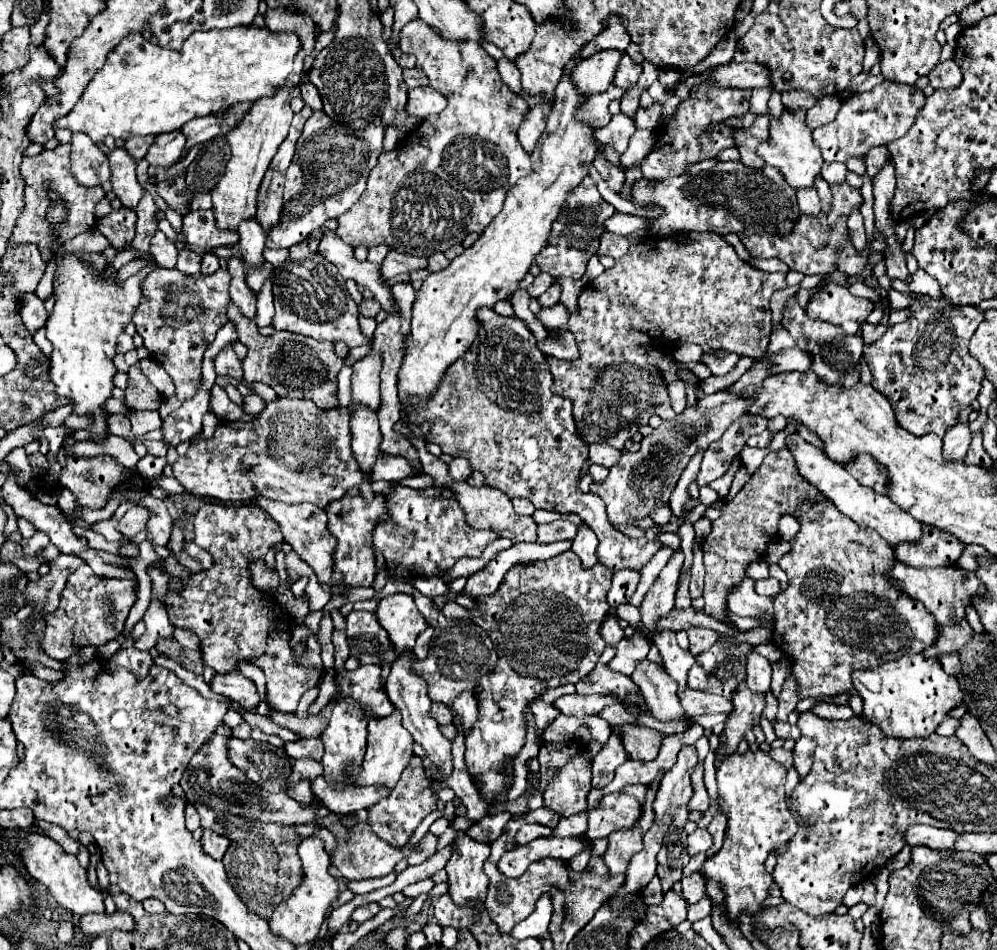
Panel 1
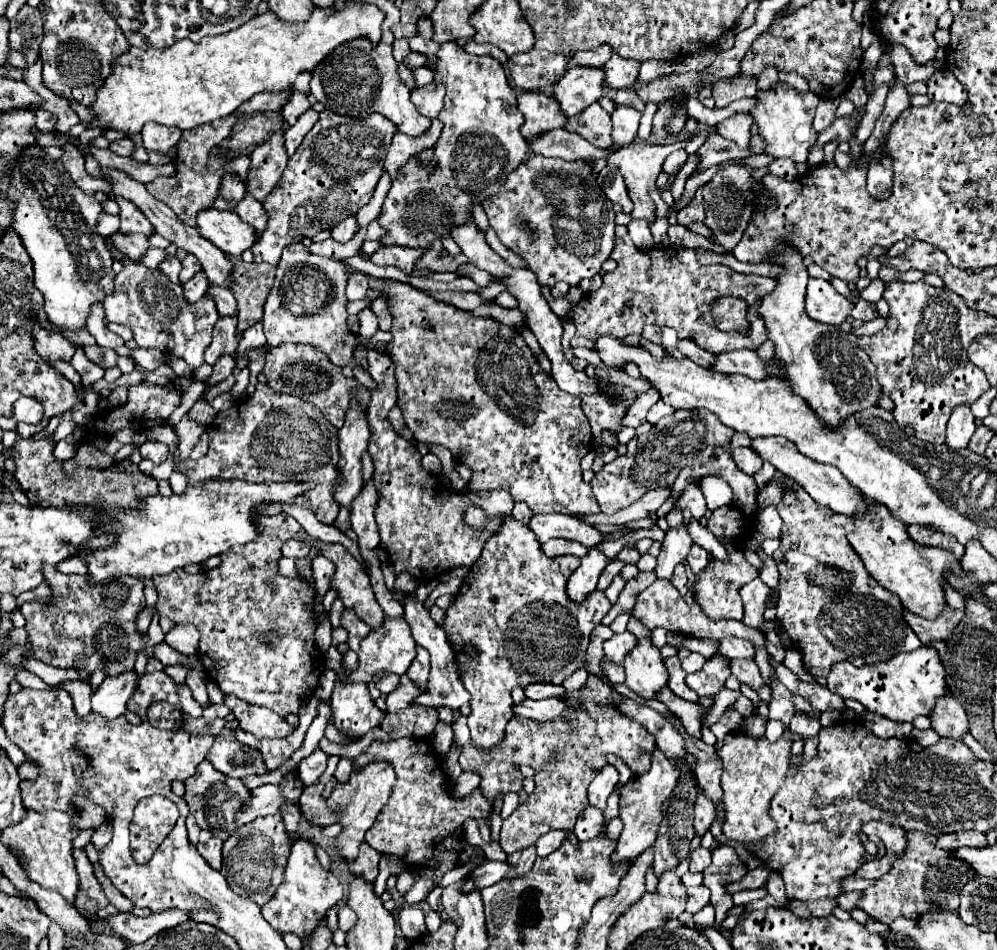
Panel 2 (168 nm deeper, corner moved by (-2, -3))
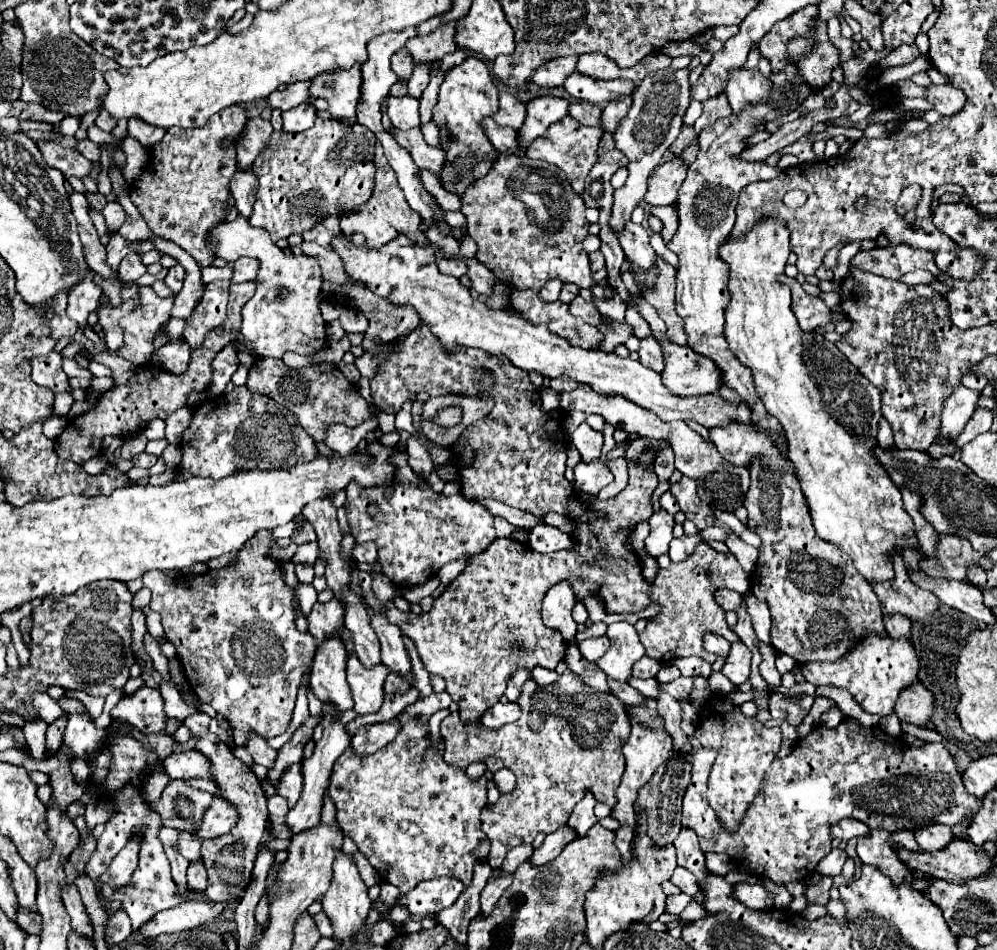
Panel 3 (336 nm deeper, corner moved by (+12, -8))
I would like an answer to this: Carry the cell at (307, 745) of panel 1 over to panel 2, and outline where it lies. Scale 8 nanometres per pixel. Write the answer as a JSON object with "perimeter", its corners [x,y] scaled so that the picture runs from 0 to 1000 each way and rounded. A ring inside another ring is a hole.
{"perimeter":[[[319,786],[308,798],[304,798],[304,802],[300,802],[300,817],[306,827],[316,825],[320,821],[320,817],[328,808],[328,798],[330,796]]]}

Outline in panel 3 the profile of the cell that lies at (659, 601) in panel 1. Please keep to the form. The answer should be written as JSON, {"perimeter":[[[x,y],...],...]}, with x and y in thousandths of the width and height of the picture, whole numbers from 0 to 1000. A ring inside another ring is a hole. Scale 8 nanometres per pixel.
{"perimeter":[[[661,536],[653,542],[651,546],[653,553],[653,561],[647,567],[647,578],[651,580],[653,586],[665,584],[671,580],[671,572],[675,567],[675,542],[671,542],[667,536]]]}

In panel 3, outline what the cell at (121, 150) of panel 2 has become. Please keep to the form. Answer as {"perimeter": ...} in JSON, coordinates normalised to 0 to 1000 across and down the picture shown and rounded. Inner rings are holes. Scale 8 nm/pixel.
{"perimeter":[[[83,146],[83,148],[77,148],[77,155],[75,155],[81,163],[85,163],[85,167],[89,169],[99,169],[99,153],[89,148],[89,146]]]}

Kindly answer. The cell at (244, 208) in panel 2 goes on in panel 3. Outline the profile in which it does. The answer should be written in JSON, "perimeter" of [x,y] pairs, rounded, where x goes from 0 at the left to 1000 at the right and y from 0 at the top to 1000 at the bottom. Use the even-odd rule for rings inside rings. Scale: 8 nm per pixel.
{"perimeter":[[[250,176],[250,180],[238,178],[238,182],[234,184],[234,191],[232,191],[232,205],[236,207],[236,218],[240,220],[240,226],[250,228],[250,224],[254,222],[256,203],[258,203],[258,186],[256,186],[254,178],[252,176]]]}

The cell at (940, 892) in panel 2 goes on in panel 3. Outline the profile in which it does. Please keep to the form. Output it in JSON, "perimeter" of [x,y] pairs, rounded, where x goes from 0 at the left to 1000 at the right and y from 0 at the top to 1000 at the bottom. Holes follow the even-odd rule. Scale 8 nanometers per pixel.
{"perimeter":[[[872,873],[872,879],[864,881],[860,887],[860,900],[862,900],[862,904],[866,904],[866,908],[880,911],[882,917],[888,917],[888,921],[892,921],[898,932],[902,932],[906,925],[914,925],[916,934],[920,938],[928,940],[928,934],[932,932],[932,927],[930,925],[918,925],[916,919],[910,915],[910,911],[904,908],[900,898],[896,896],[896,888],[898,887],[910,893],[916,888],[921,888],[916,879],[917,877],[911,874],[890,877],[890,875]]]}

